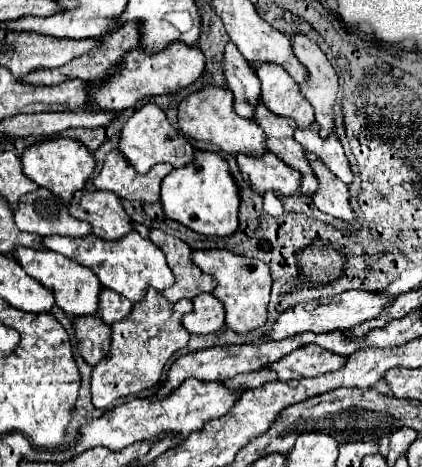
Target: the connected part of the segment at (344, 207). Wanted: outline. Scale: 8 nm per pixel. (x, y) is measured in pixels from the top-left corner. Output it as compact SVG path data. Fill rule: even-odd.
M306 152L306 154L308 154L308 162L320 182L318 192L312 196L314 206L320 212L340 218L344 222L356 222L356 214L350 206L348 186L344 182L336 180L336 176L332 176L332 172L326 168L326 164L320 158L316 158L312 152Z

